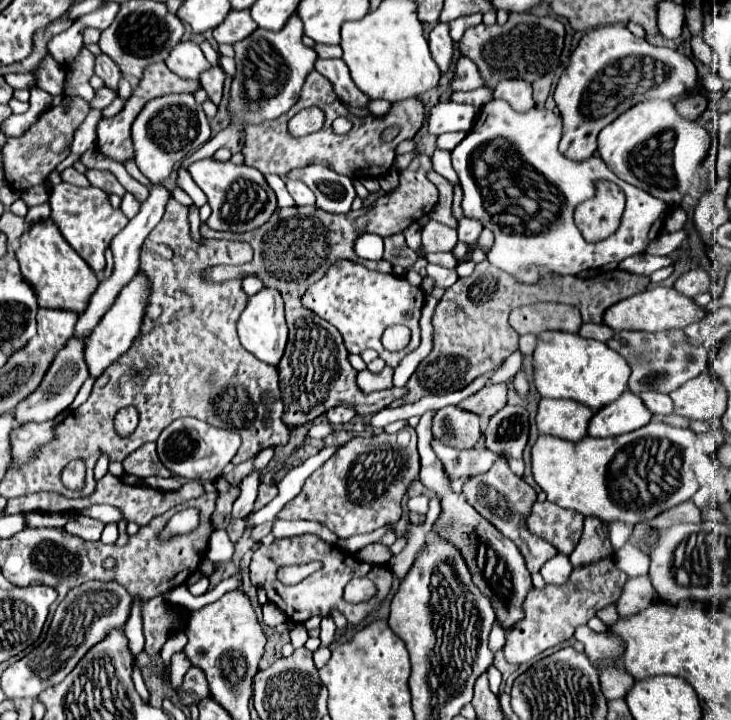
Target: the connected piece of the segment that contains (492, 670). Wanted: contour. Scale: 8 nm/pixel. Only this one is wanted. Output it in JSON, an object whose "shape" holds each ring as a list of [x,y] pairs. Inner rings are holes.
{"shape":[[[491,665],[487,670],[487,674],[488,674],[489,686],[491,688],[491,691],[494,694],[498,695],[502,681],[501,672],[494,665]]]}

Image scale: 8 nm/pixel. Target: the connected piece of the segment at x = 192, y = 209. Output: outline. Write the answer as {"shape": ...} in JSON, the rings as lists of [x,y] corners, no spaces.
{"shape":[[[189,206],[189,222],[191,222],[191,234],[195,240],[201,240],[201,234],[199,234],[199,208],[197,206]]]}

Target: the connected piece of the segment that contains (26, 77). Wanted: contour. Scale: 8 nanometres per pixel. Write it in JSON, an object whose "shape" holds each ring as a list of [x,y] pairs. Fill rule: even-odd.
{"shape":[[[7,74],[5,80],[11,84],[11,88],[21,88],[21,90],[33,90],[37,88],[37,78],[35,74]]]}

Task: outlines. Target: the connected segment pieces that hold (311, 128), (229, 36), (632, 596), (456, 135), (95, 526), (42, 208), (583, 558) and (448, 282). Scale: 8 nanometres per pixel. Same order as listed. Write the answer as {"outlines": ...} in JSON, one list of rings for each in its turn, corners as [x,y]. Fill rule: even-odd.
{"outlines":[[[[311,106],[301,110],[289,120],[289,132],[291,136],[307,136],[313,132],[319,132],[323,124],[325,124],[325,112],[317,106]]],[[[231,10],[223,24],[213,30],[213,38],[219,44],[235,44],[257,30],[257,24],[249,16],[249,10]]],[[[639,576],[637,580],[627,580],[623,592],[616,602],[619,616],[631,616],[647,608],[657,600],[657,592],[651,586],[649,576]]],[[[451,132],[451,134],[441,134],[439,136],[439,144],[437,148],[447,148],[447,150],[453,150],[461,140],[463,136],[467,136],[467,132]]],[[[71,514],[69,520],[64,529],[75,536],[81,536],[86,541],[99,541],[101,533],[105,524],[95,518],[89,518],[89,516],[79,516],[79,514]]],[[[39,204],[39,206],[29,208],[29,212],[27,212],[27,216],[25,216],[25,222],[27,222],[27,224],[35,224],[35,222],[39,222],[39,220],[49,218],[49,214],[51,214],[51,208],[49,208],[47,204]]],[[[585,518],[583,536],[581,536],[577,548],[573,550],[573,554],[569,556],[571,564],[575,568],[579,568],[585,564],[593,564],[601,558],[609,558],[613,554],[615,554],[615,550],[609,540],[609,528],[595,518]]],[[[429,264],[427,274],[435,280],[435,286],[441,286],[441,288],[453,286],[457,282],[457,278],[459,278],[455,270],[447,270],[447,268],[441,268],[437,264]]]]}

